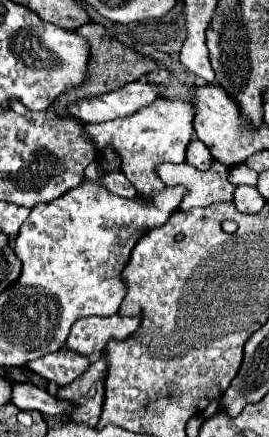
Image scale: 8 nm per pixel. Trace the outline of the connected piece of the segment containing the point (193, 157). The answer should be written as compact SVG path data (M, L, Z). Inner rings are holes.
M195 138L195 140L191 140L191 144L187 148L187 160L185 162L195 166L197 170L209 170L213 164L213 156L207 150L207 146L199 138Z

